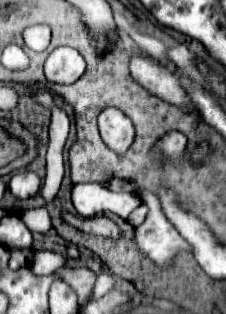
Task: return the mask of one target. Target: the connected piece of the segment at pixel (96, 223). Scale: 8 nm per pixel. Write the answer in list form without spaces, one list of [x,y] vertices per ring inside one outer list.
[[[62,209],[62,219],[64,219],[66,223],[70,223],[72,227],[80,229],[82,233],[102,235],[102,237],[110,237],[110,239],[120,239],[120,237],[122,237],[120,227],[118,227],[112,219],[108,219],[108,217],[104,217],[104,215],[86,219],[86,217],[76,217],[76,215],[68,213],[66,209]]]

